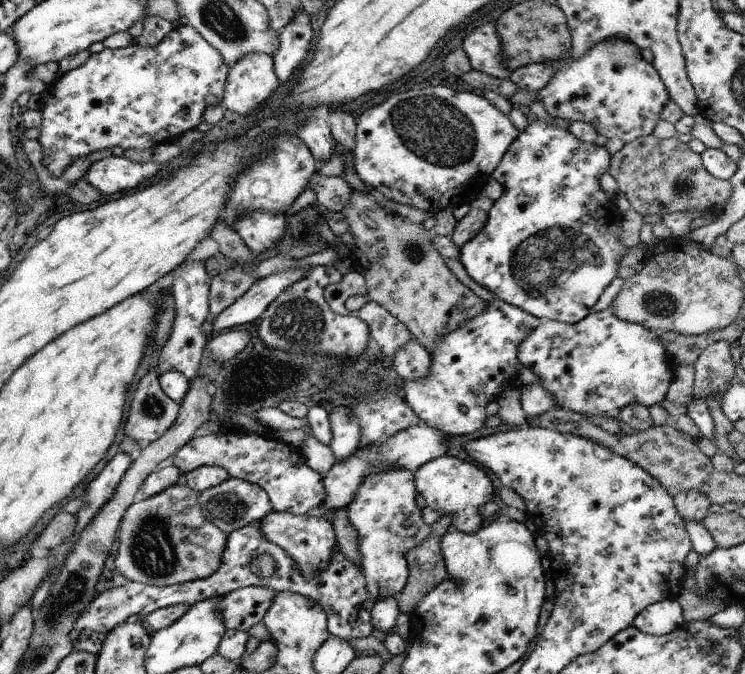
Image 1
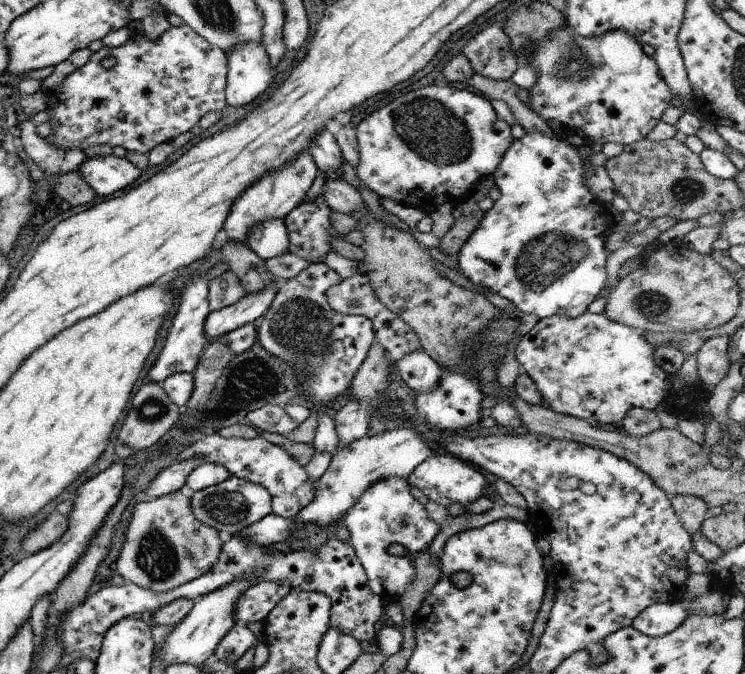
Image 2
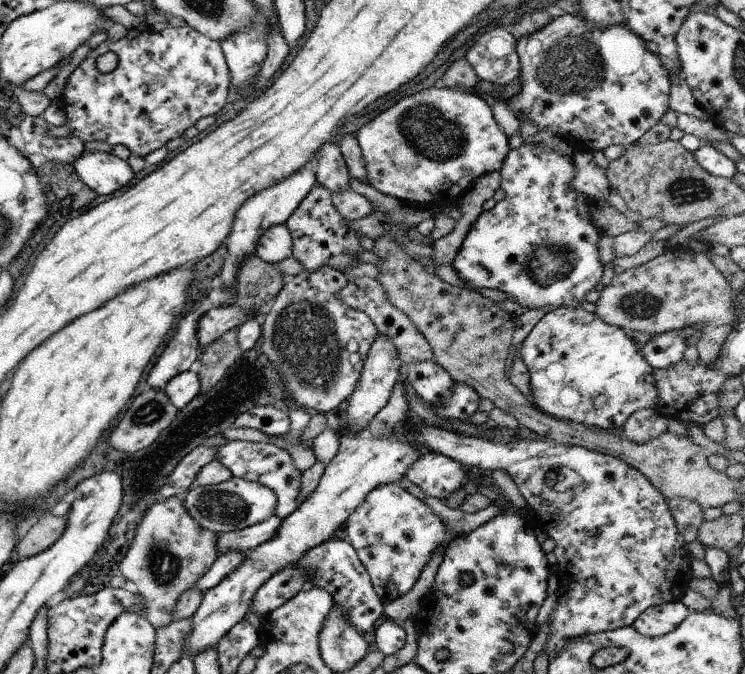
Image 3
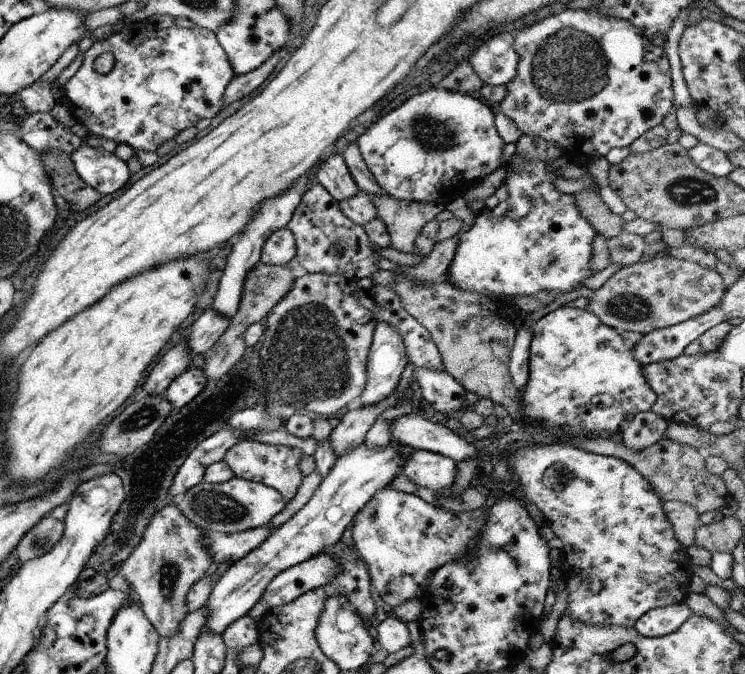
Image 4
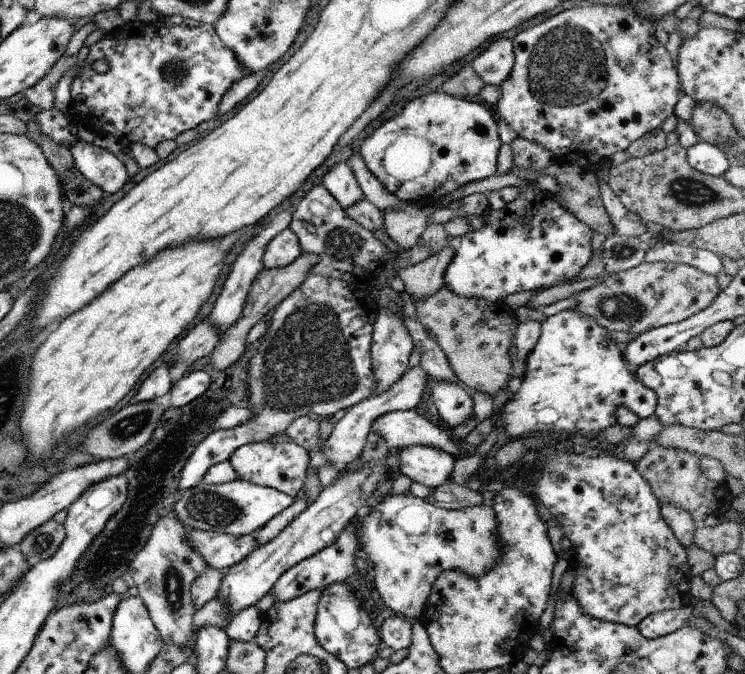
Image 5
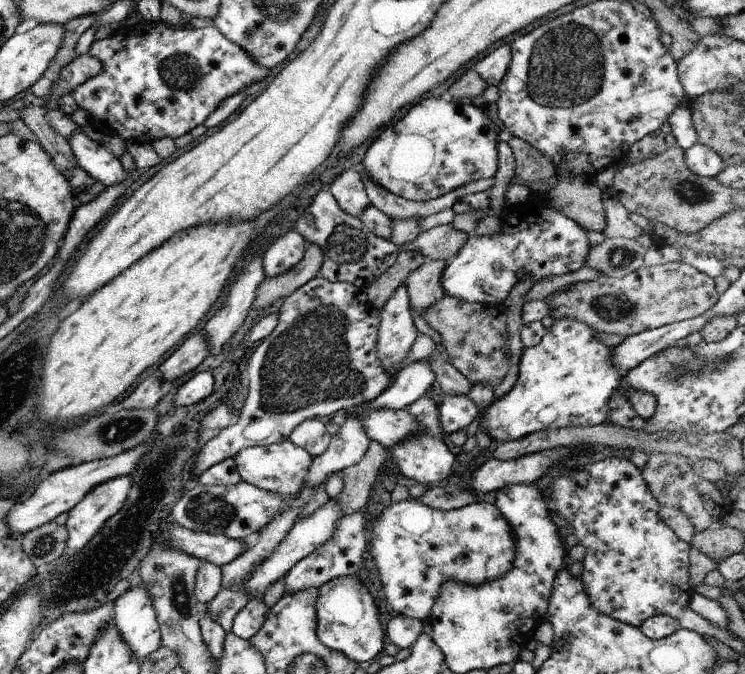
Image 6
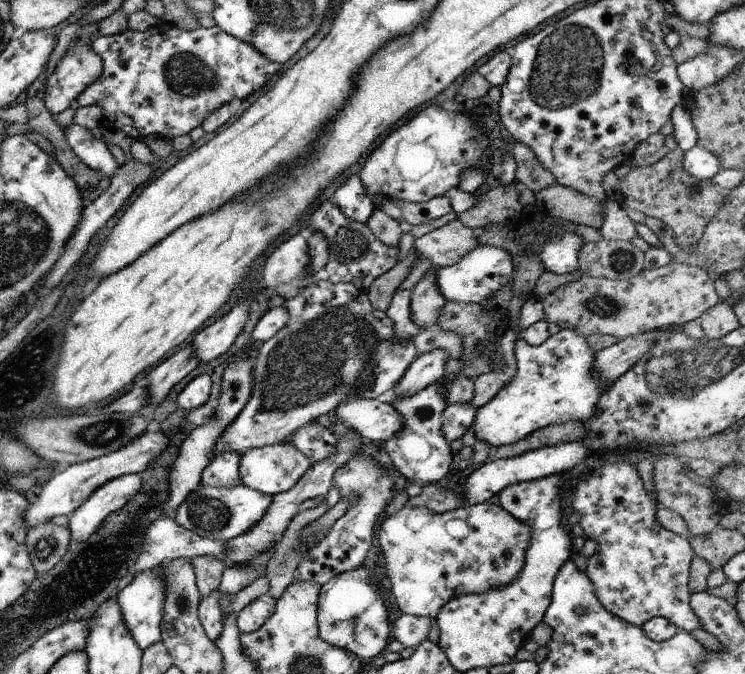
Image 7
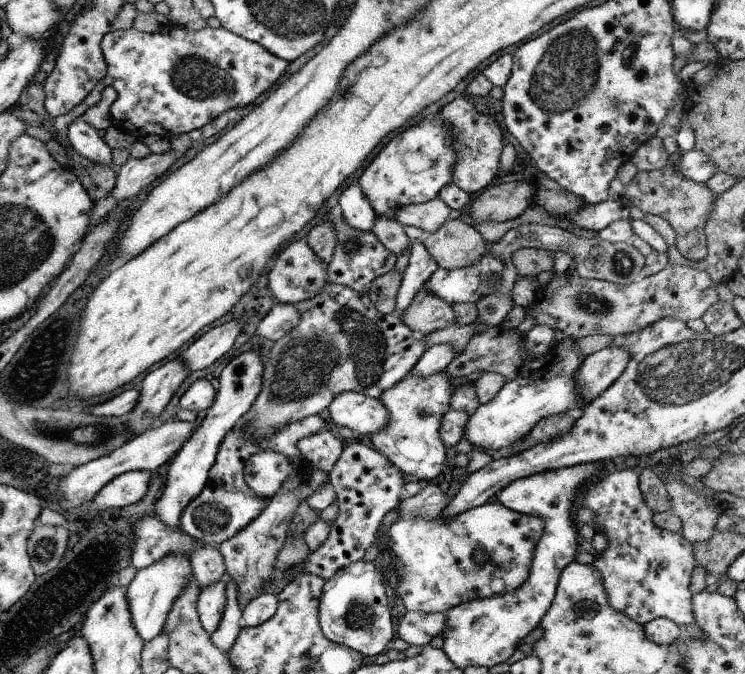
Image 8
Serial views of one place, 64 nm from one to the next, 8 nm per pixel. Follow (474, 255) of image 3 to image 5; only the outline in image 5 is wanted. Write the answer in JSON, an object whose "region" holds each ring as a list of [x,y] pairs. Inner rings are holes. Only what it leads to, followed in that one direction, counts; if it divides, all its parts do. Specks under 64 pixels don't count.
{"region":[[[525,184],[517,186],[519,195],[503,205],[501,210],[490,211],[479,230],[467,232],[455,239],[453,258],[443,276],[447,290],[463,298],[483,298],[487,302],[502,301],[506,296],[521,291],[533,291],[541,286],[553,287],[569,283],[582,266],[591,258],[590,237],[592,230],[569,214],[559,202],[556,194]]]}

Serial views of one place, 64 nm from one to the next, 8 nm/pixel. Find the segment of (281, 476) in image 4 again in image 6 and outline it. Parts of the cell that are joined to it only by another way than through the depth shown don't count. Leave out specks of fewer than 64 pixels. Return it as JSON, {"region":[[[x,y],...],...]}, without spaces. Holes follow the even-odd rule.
{"region":[[[287,439],[268,446],[243,448],[235,454],[233,462],[240,481],[267,492],[277,492],[286,496],[296,496],[300,492],[305,474],[312,464],[310,455]]]}

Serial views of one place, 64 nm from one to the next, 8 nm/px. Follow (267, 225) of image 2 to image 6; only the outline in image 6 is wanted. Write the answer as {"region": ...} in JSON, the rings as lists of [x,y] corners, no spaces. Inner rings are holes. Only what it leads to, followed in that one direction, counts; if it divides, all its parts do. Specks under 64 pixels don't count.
{"region":[[[288,230],[263,252],[261,257],[263,275],[273,278],[289,272],[303,258],[304,252],[303,238],[297,232]]]}

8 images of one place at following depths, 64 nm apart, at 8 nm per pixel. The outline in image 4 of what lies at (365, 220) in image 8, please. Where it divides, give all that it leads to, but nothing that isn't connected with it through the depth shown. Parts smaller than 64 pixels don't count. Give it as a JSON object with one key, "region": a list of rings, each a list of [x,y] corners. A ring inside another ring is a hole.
{"region":[[[330,154],[315,174],[314,182],[338,203],[359,193],[358,186],[347,170],[341,155]]]}

